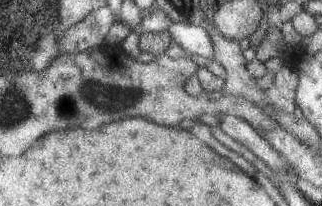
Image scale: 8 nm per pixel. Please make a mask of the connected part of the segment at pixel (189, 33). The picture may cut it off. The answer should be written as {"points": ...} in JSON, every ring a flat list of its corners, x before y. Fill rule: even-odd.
{"points":[[171,21,166,31,171,41,180,45,186,54,211,57,211,41,203,27]]}

